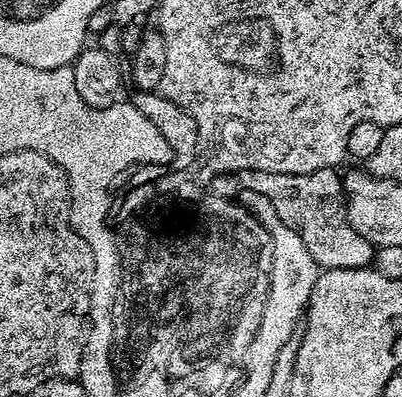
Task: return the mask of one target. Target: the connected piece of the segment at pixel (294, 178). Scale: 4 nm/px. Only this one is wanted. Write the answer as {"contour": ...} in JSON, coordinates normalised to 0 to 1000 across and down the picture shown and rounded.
{"contour":[[[811,421],[766,441],[607,431],[590,453],[607,484],[649,486],[649,496],[669,504],[674,529],[759,607],[759,627],[779,637],[779,657],[799,678],[888,678],[930,655],[933,615],[898,597],[863,554],[853,453],[841,428]]]}

